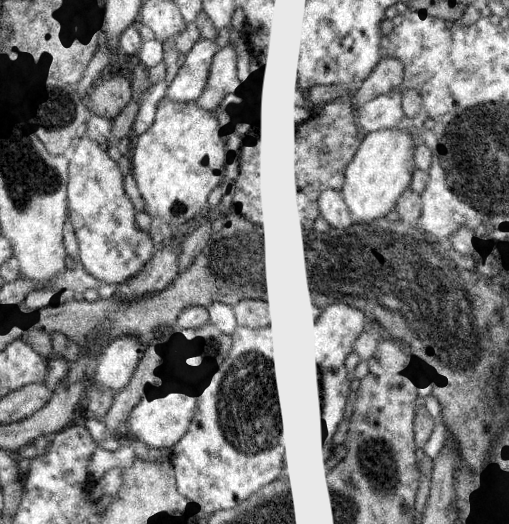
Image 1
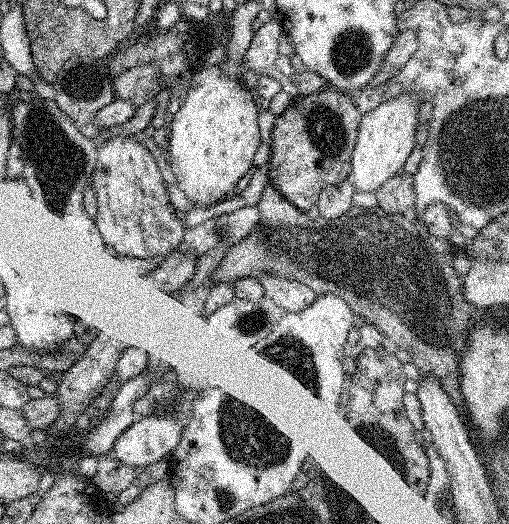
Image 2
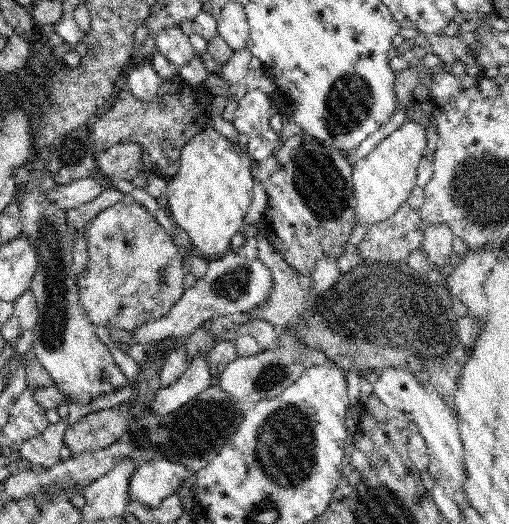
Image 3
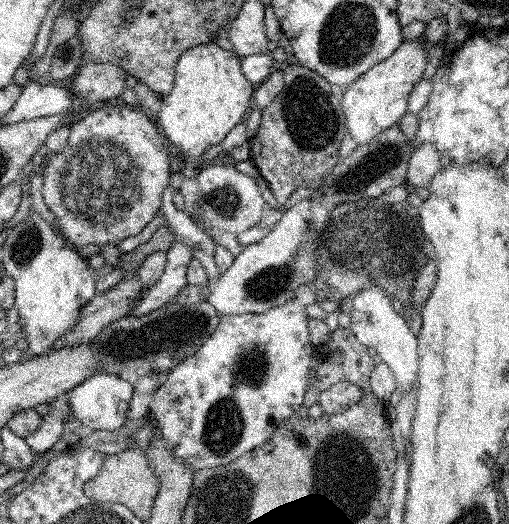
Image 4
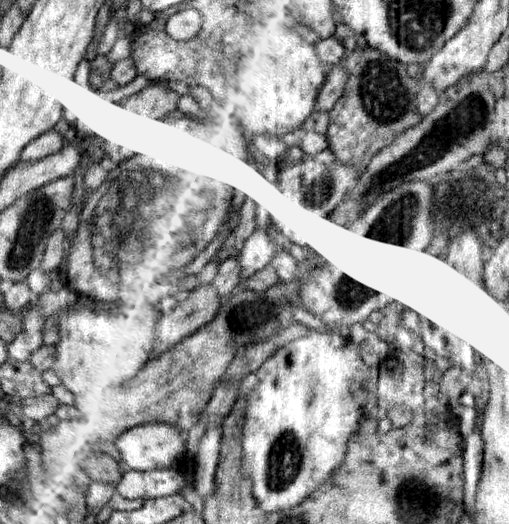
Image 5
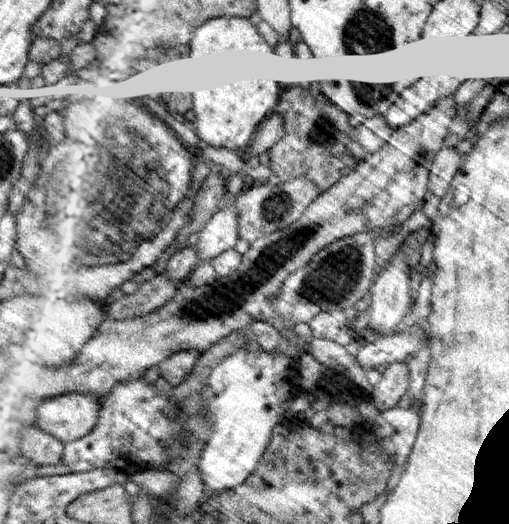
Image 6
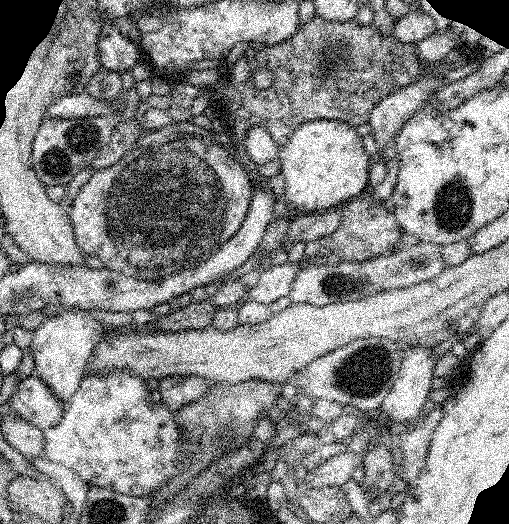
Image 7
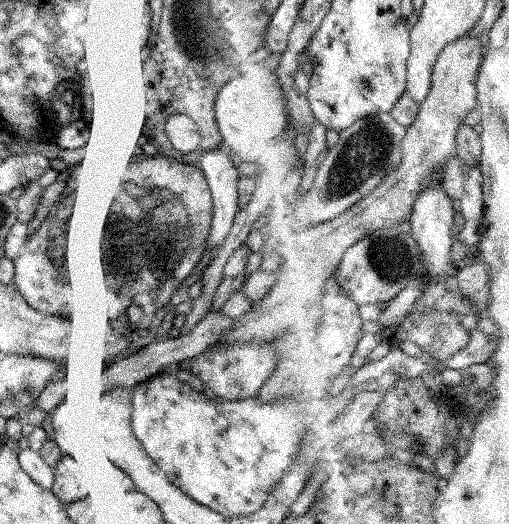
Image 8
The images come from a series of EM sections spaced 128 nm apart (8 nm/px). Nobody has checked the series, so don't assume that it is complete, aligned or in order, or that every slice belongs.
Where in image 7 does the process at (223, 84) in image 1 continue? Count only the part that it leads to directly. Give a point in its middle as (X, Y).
(389, 116)

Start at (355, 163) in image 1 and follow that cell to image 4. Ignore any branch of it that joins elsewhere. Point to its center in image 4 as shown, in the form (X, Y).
(379, 100)

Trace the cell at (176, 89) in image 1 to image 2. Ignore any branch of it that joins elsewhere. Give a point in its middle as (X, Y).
(241, 31)

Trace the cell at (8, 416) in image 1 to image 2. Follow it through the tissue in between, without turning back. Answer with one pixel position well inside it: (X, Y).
(40, 412)

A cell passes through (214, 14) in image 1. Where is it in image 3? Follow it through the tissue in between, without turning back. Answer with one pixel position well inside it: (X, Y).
(232, 24)

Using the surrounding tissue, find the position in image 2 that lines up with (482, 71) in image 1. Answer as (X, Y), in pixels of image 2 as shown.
(488, 59)

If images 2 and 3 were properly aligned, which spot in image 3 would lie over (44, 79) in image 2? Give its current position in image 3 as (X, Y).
(28, 150)

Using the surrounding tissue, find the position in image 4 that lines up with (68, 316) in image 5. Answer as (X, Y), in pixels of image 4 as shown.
(29, 252)

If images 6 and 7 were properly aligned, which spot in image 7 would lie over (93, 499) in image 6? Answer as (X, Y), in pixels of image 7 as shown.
(42, 488)

